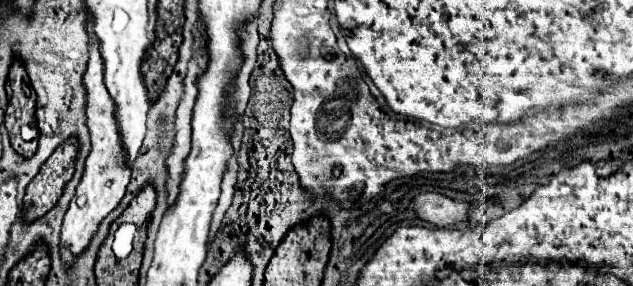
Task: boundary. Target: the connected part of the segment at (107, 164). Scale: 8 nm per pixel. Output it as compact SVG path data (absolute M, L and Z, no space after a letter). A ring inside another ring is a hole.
M89 17L89 65L85 73L85 89L87 89L87 125L91 131L91 143L93 151L89 153L87 167L83 173L81 183L77 185L77 193L71 199L71 205L65 213L63 227L61 227L61 239L71 243L71 249L61 249L61 261L63 267L69 269L75 259L89 247L91 239L99 231L101 221L121 203L125 189L131 181L131 169L121 169L121 145L117 145L117 121L113 119L113 99L109 97L109 91L105 89L103 83L103 59L99 53L97 37L93 33L93 23Z

